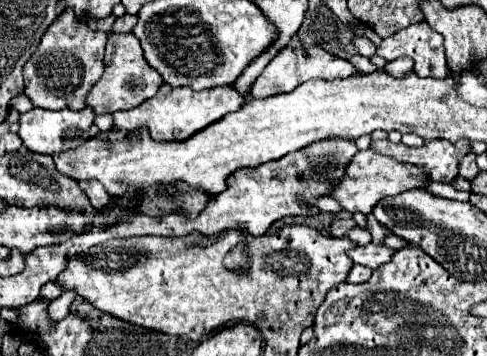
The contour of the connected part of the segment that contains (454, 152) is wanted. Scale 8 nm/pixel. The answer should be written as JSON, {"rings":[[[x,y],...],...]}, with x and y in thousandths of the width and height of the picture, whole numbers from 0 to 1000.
{"rings":[[[891,388],[891,393],[871,393],[871,404],[862,416],[842,416],[825,399],[809,404],[801,393],[780,393],[780,399],[764,399],[764,421],[768,427],[780,427],[789,438],[801,438],[825,461],[846,461],[846,466],[858,466],[883,506],[903,506],[903,511],[916,511],[924,517],[936,494],[940,494],[940,466],[945,466],[945,449],[965,433],[965,393],[949,393],[949,399],[916,399],[916,393],[903,393],[903,388]]]}

